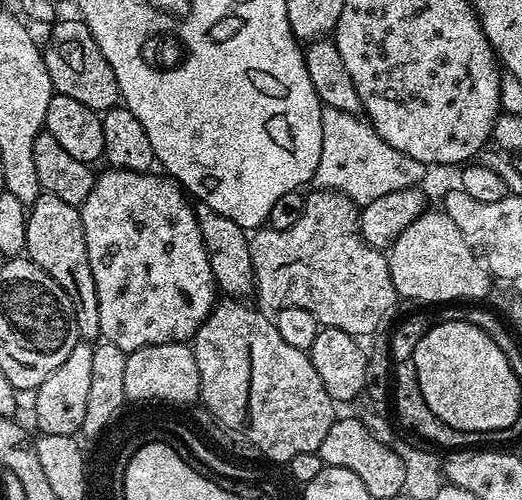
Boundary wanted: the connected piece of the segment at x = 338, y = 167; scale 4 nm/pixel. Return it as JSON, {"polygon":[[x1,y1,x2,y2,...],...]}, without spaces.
{"polygon":[[323,106,320,163,313,179,317,188,336,190,352,198,355,204,364,206,391,191,417,188,426,173,426,165,404,151,397,151,367,120,357,114]]}

